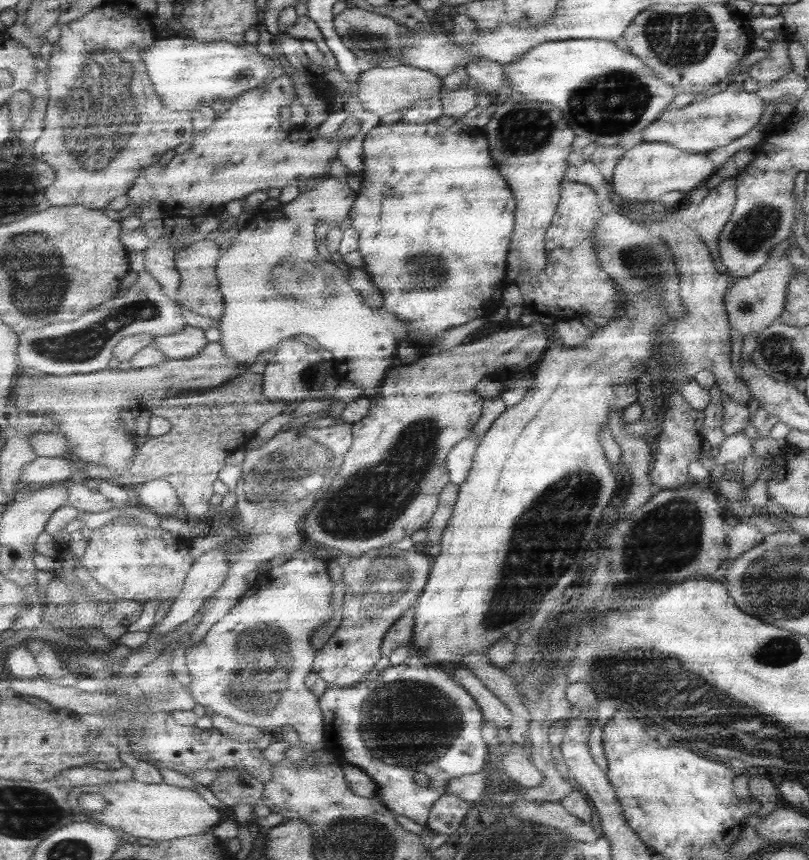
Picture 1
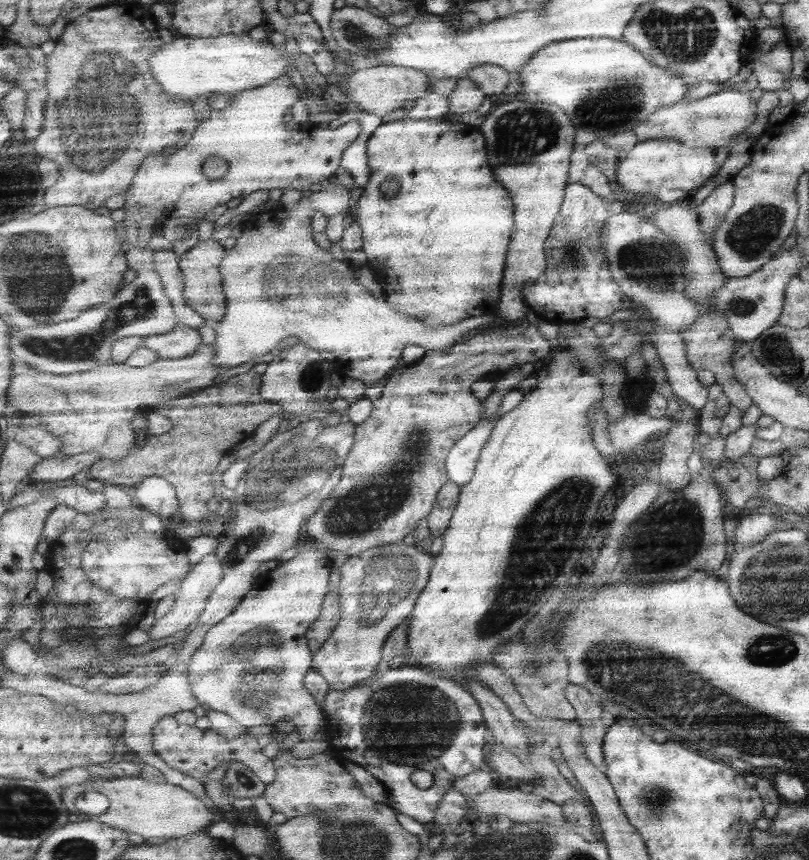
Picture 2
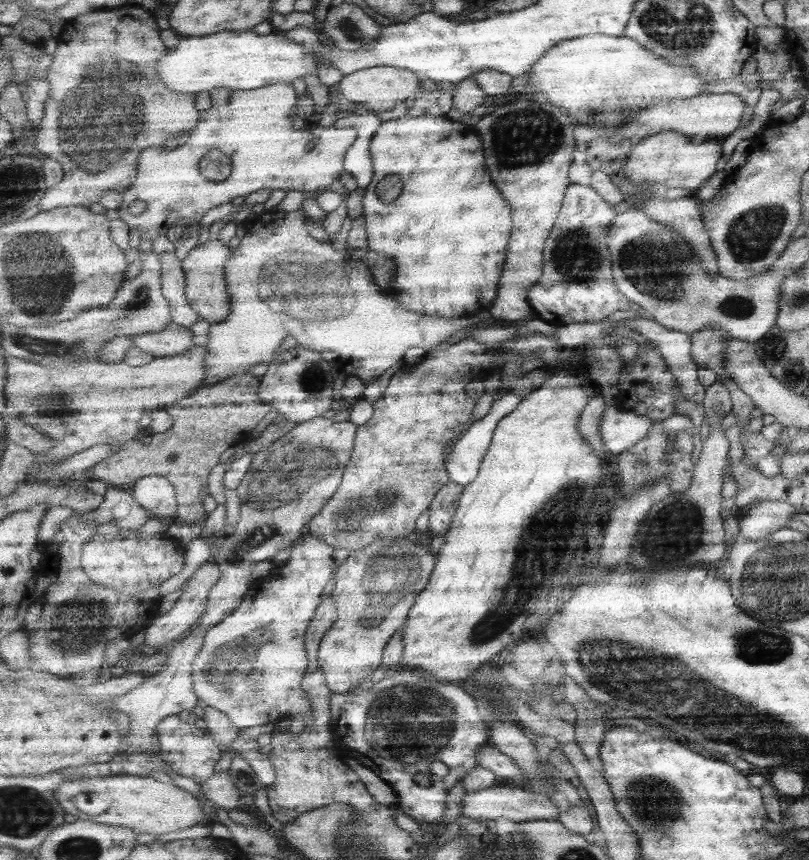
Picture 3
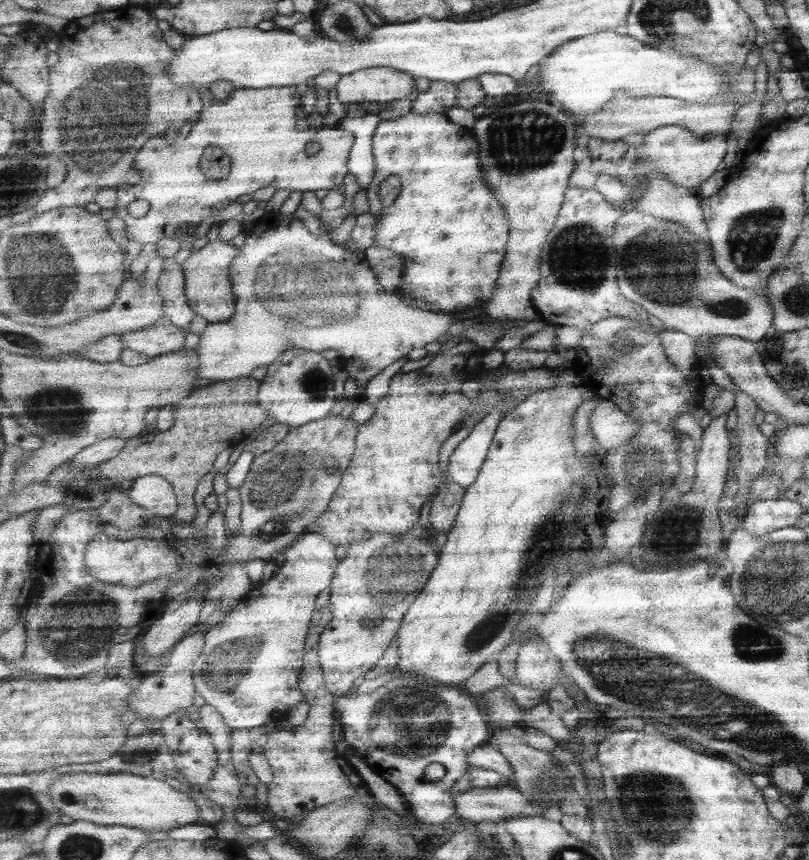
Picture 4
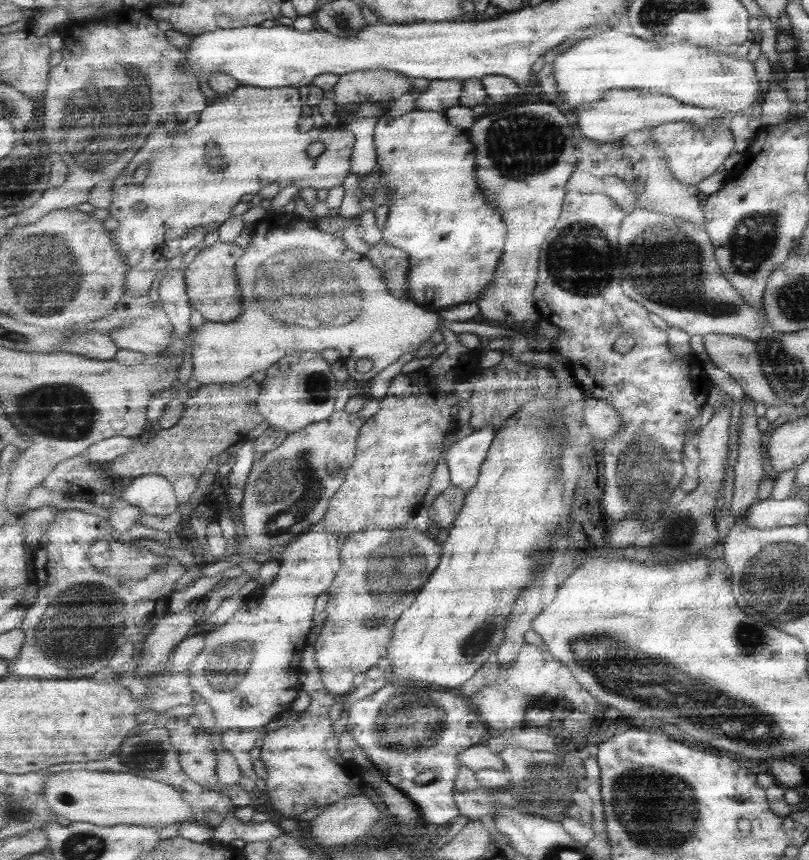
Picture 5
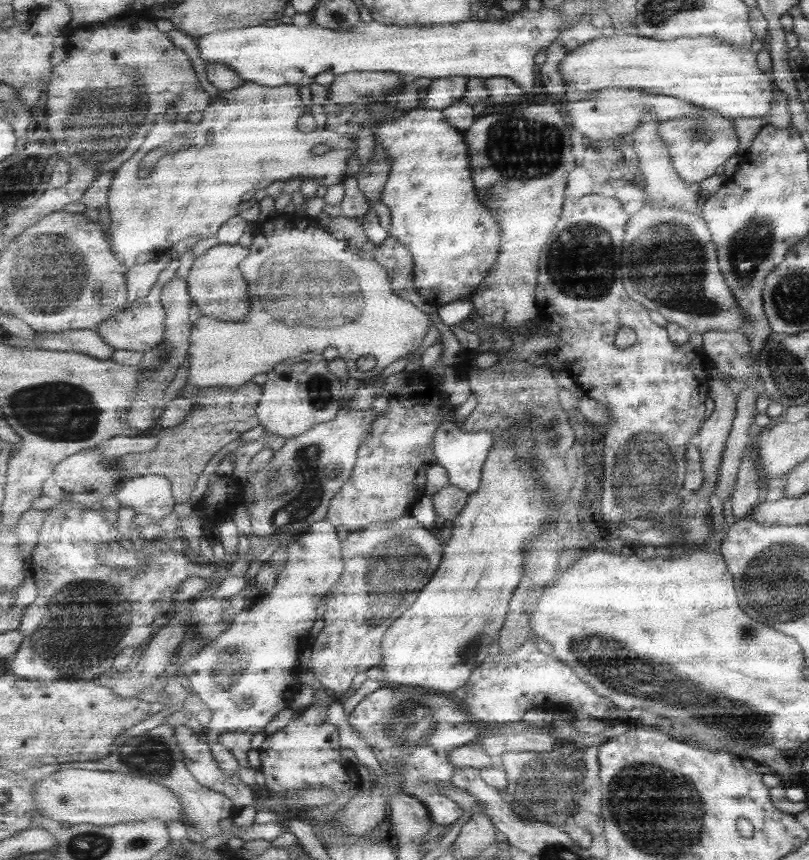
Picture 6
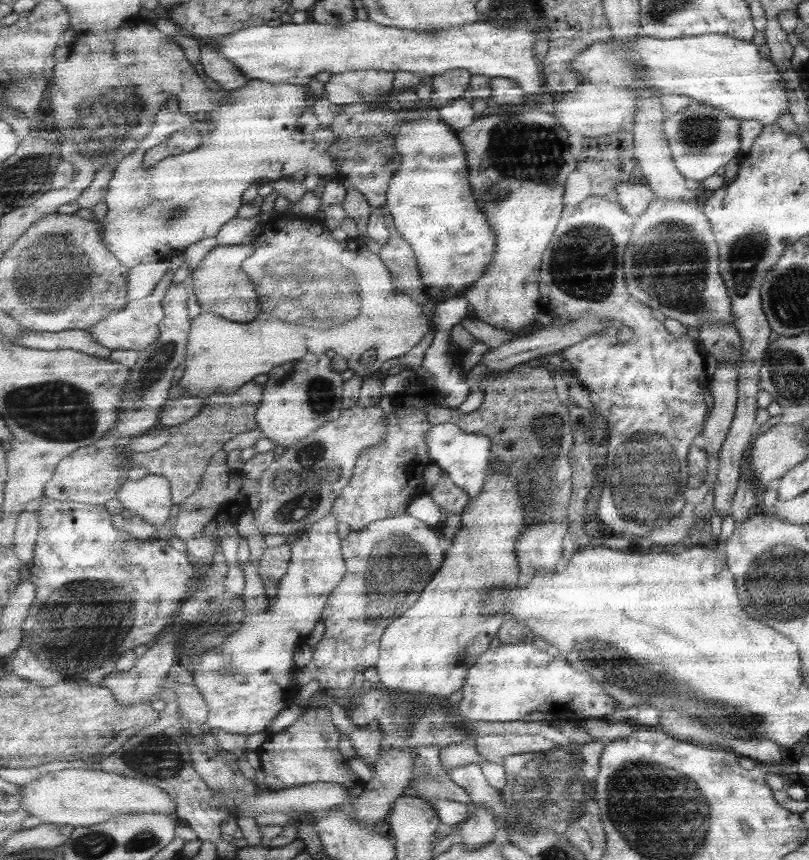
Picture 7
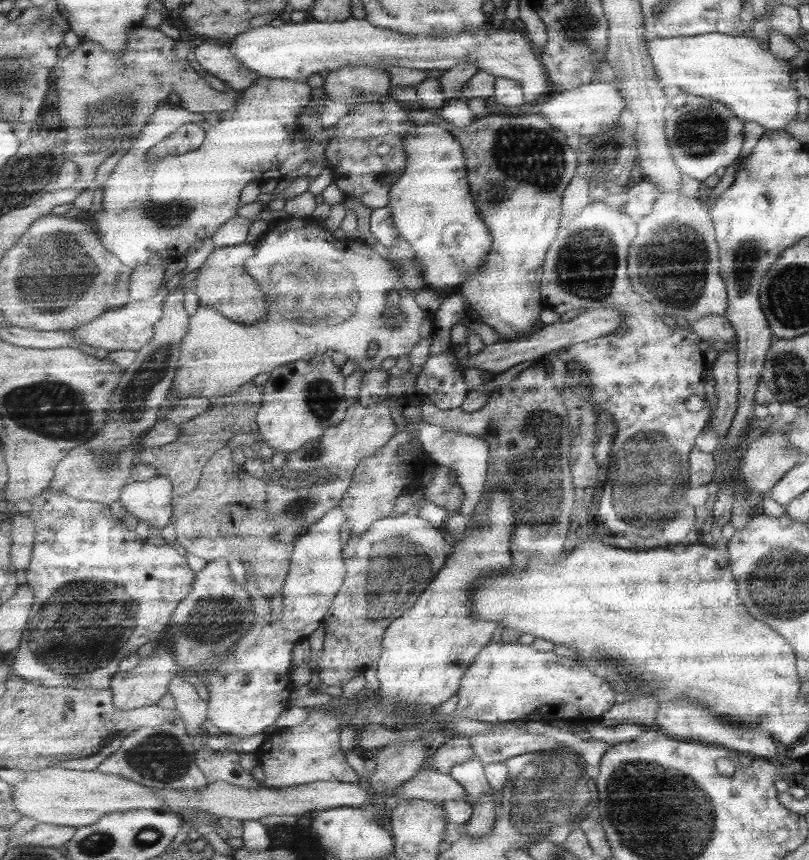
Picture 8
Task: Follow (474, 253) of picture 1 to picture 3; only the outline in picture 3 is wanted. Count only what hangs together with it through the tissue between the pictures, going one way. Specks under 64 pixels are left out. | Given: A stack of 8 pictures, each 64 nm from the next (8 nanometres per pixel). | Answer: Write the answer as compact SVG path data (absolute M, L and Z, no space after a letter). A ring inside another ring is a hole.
M441 114L403 116L399 120L383 122L371 144L375 178L367 188L363 210L367 218L369 250L387 254L397 262L395 288L401 292L401 304L407 310L425 312L429 316L467 318L489 310L499 298L499 278L507 258L507 244L511 238L511 208L497 186L491 182L485 168L481 136L467 124L447 120ZM385 176L401 176L405 182L403 194L393 204L381 202L377 184Z

